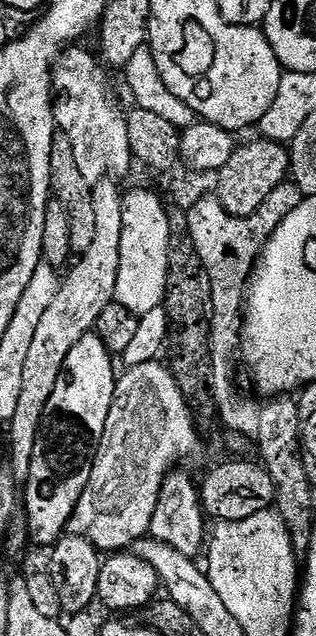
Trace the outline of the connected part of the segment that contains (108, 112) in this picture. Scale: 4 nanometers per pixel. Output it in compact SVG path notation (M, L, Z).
M79 47L64 48L53 66L51 87L55 124L58 132L64 133L69 143L73 143L73 156L77 158L81 175L85 175L85 183L95 185L108 175L123 179L133 166L127 118L124 110L119 110L111 102L111 93L99 70L100 62L96 54L91 54L87 49L75 48Z

